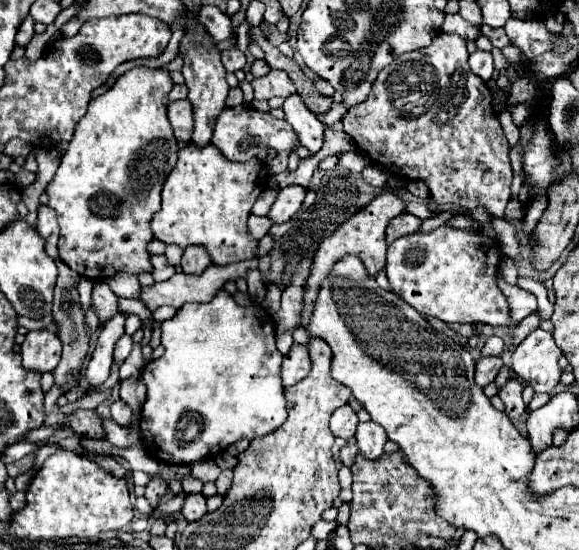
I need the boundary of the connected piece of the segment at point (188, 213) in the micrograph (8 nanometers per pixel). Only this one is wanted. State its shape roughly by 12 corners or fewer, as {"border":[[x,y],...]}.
{"border":[[186,144],[154,238],[254,258],[246,224],[266,188],[258,158]]}

